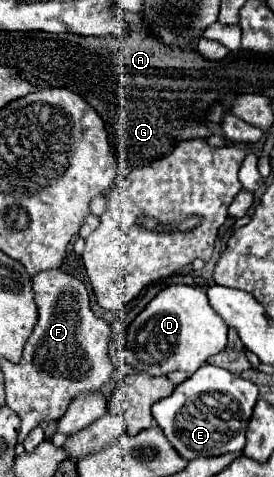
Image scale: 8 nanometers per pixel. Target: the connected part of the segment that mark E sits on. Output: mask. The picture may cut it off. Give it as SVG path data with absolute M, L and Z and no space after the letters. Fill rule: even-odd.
M202 365L192 377L180 383L172 395L152 405L152 417L164 431L176 453L190 461L196 457L214 457L230 451L242 451L246 429L258 401L258 387L214 365Z

